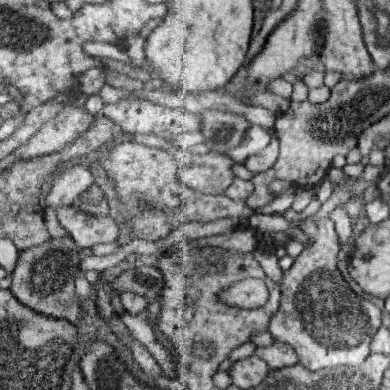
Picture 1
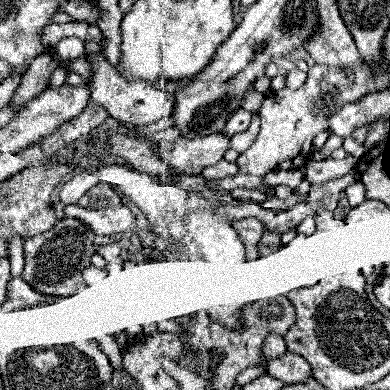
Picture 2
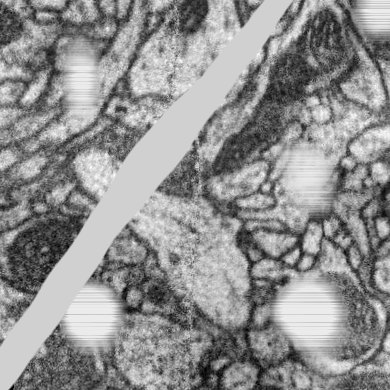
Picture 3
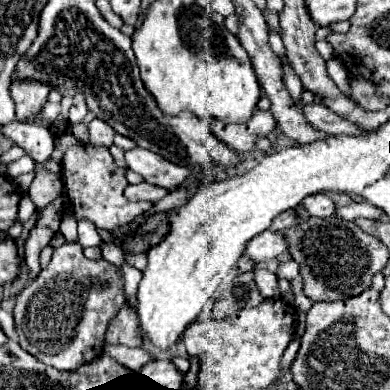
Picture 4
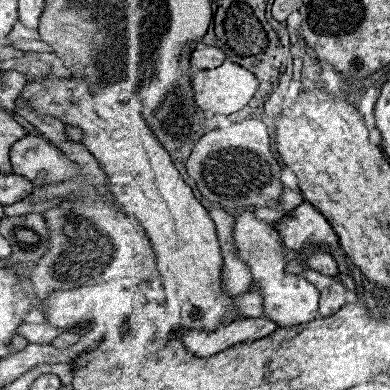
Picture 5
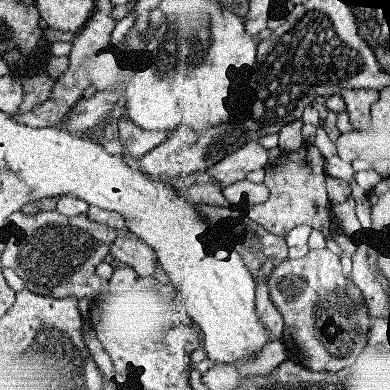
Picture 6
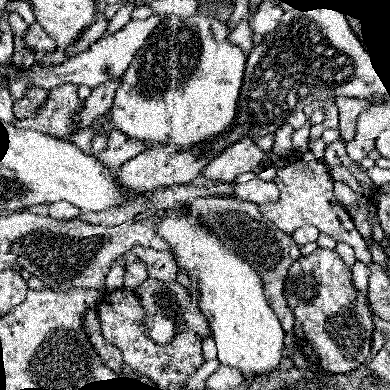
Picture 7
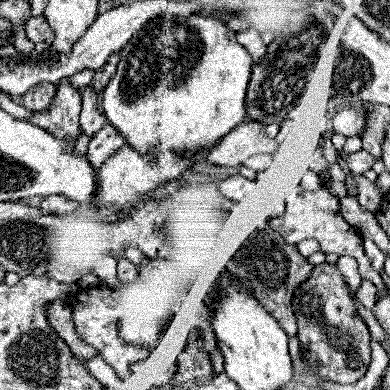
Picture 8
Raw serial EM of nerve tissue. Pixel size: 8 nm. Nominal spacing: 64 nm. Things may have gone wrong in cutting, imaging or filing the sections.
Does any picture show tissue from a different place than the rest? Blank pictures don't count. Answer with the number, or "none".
5

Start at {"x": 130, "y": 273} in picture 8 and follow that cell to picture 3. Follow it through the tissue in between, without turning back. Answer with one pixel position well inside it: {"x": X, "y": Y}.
{"x": 133, "y": 300}

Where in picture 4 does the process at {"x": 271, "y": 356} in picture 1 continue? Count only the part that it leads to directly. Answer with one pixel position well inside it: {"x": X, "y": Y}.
{"x": 120, "y": 329}

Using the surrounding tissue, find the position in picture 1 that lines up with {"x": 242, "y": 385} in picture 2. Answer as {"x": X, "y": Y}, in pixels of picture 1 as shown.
{"x": 223, "y": 365}

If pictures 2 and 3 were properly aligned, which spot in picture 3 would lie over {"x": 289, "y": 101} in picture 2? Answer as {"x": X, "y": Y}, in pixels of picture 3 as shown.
{"x": 317, "y": 129}

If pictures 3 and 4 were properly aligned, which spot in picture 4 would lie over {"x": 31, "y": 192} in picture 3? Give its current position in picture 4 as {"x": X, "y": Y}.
{"x": 350, "y": 198}

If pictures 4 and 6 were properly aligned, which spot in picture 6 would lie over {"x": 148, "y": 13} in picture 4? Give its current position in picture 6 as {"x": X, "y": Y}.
{"x": 241, "y": 13}

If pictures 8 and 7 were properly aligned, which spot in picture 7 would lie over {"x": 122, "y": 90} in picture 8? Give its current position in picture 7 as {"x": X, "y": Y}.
{"x": 132, "y": 104}

